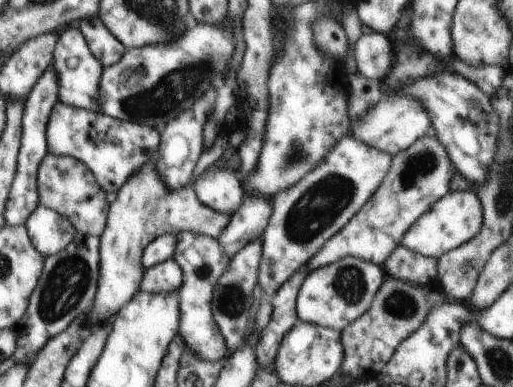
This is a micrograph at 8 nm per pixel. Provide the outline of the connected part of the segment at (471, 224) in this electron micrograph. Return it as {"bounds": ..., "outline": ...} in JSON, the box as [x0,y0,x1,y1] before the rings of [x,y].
{"bounds":[401,191,483,259],"outline":[[[450,191],[410,226],[408,232],[404,234],[401,244],[410,248],[412,252],[437,259],[458,245],[468,242],[480,232],[483,223],[482,212],[480,199],[475,192]]]}

